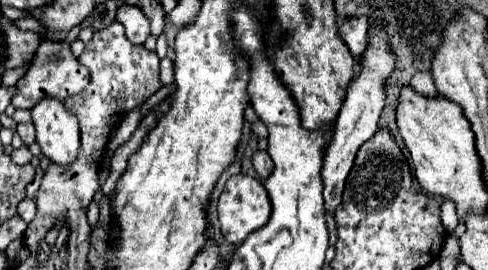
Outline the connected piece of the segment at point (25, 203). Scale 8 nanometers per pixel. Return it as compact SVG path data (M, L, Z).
M26 196L26 200L22 200L22 202L18 204L18 214L20 214L26 222L32 220L34 214L36 214L36 204L34 204L34 200Z

